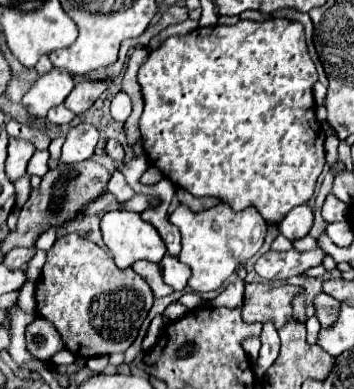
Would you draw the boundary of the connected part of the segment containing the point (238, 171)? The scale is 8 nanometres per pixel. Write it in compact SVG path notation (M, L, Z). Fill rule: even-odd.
M272 18L268 22L252 22L252 20L240 20L234 26L208 26L208 28L196 28L190 34L184 36L170 36L160 48L152 50L148 60L138 70L138 84L144 96L144 112L140 118L140 134L142 134L142 148L150 160L152 166L162 170L162 174L174 184L188 190L192 196L214 196L218 200L224 200L230 204L232 210L246 210L256 208L264 220L270 224L282 222L282 218L298 204L304 204L312 198L316 180L324 168L324 140L326 134L316 120L316 104L312 86L318 80L318 72L314 62L308 56L306 42L304 42L304 28L298 22L288 22L280 18Z

